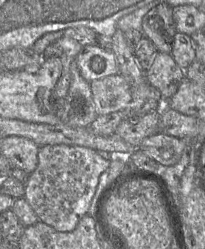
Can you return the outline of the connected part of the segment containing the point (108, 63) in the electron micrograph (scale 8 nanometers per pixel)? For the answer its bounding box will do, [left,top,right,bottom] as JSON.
[76,45,119,82]

